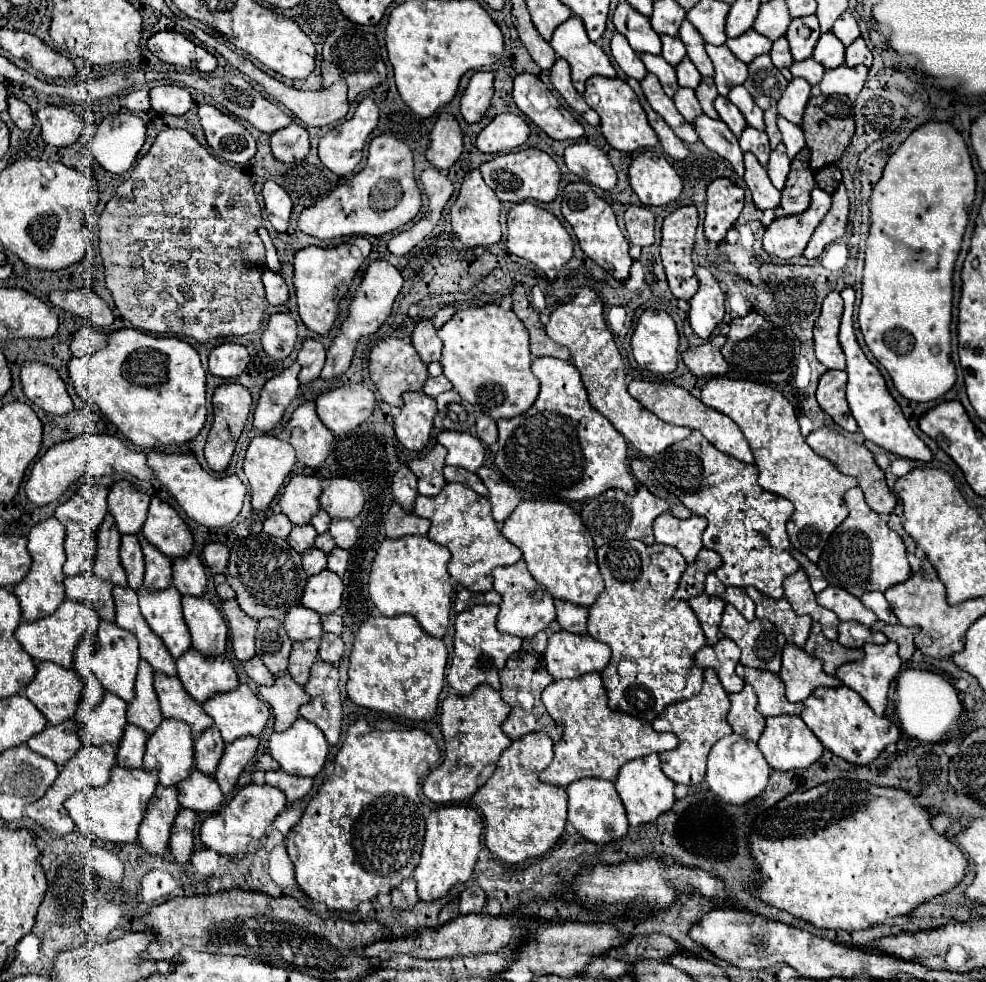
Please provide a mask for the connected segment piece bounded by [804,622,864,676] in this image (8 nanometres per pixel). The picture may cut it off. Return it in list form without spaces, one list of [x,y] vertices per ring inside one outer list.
[[[818,622],[812,624],[812,630],[810,630],[810,636],[808,636],[808,642],[806,642],[804,650],[810,656],[820,658],[824,662],[824,672],[832,674],[832,676],[836,674],[838,666],[864,658],[864,650],[862,648],[844,648],[836,640],[828,640],[822,634],[822,628],[820,628]]]

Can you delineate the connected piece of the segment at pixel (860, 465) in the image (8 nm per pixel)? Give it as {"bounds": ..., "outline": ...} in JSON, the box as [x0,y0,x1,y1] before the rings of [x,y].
{"bounds":[806,428,896,514],"outline":[[[818,428],[818,430],[812,430],[808,436],[806,436],[806,444],[822,458],[834,462],[834,466],[842,472],[842,474],[848,474],[848,476],[854,476],[858,480],[858,486],[862,488],[864,496],[866,496],[866,504],[876,512],[876,514],[890,514],[896,506],[896,496],[888,490],[886,486],[886,478],[884,478],[884,472],[878,468],[878,464],[874,462],[874,456],[872,452],[866,448],[866,446],[860,446],[852,440],[848,440],[846,436],[838,434],[836,430],[832,428]]]}

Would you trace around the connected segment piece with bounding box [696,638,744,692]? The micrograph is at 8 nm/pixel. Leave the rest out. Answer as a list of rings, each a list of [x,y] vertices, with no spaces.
[[[720,638],[714,646],[704,646],[696,654],[696,666],[700,668],[714,668],[726,692],[740,692],[744,682],[736,676],[734,668],[740,658],[740,648],[730,638]]]

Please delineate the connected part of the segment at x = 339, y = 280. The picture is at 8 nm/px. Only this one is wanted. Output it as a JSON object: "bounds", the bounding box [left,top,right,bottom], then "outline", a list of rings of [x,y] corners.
{"bounds":[294,238,372,334],"outline":[[[350,238],[344,244],[334,248],[320,248],[308,246],[296,252],[294,256],[294,288],[296,288],[296,302],[302,322],[316,334],[328,334],[334,326],[338,304],[348,290],[354,274],[358,272],[360,264],[368,258],[372,244],[368,238]]]}

